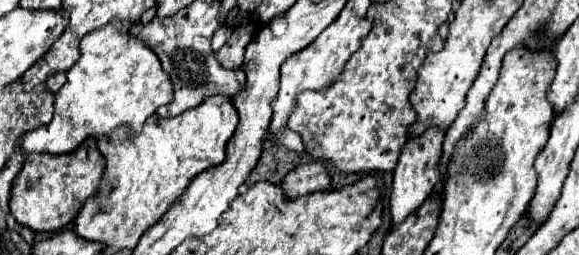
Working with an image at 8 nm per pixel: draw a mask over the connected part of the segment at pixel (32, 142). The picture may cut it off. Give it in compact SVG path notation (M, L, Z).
M106 25L102 29L96 29L88 33L82 43L80 43L80 59L76 65L66 73L66 83L62 89L56 93L54 101L54 117L46 127L34 129L26 133L20 141L20 149L24 155L34 155L34 153L48 153L48 155L64 155L72 153L74 149L80 147L88 137L100 137L112 133L116 127L128 125L130 131L136 135L140 133L142 125L154 111L162 105L172 103L172 83L164 75L158 57L136 37L128 33L120 33L116 27Z

